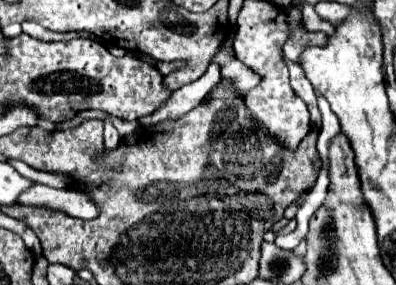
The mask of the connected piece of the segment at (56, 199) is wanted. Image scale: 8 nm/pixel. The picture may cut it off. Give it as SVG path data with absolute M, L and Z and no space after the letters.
M36 185L24 191L18 197L18 203L50 211L62 211L80 219L94 219L98 215L96 201L78 189L52 189L46 185Z

